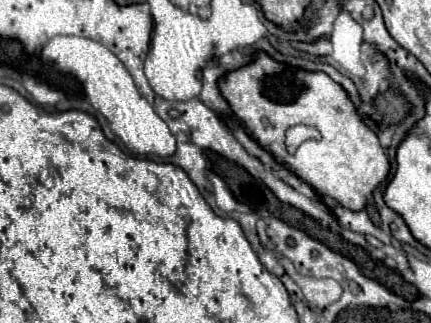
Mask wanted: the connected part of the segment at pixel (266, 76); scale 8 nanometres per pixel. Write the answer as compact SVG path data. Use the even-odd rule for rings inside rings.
M259 52L253 64L227 74L219 82L219 88L233 114L247 126L261 148L285 162L303 182L335 198L345 208L363 210L371 202L375 186L387 178L389 158L377 134L359 118L345 90L327 74L287 68L271 60L265 52ZM297 124L317 128L321 138L304 142L293 155L285 148L285 132Z

